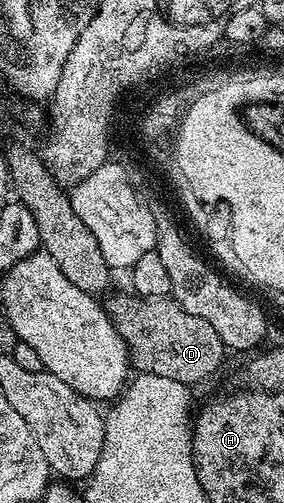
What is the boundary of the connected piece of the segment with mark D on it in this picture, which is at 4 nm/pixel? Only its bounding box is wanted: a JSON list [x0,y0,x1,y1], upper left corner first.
[107,294,227,386]

